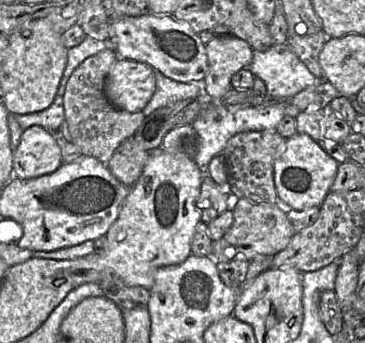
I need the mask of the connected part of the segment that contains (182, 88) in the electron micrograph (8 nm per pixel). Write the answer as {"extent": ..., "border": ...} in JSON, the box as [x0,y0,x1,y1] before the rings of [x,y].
{"extent":[142,70,204,116],"border":[[[155,70],[155,92],[142,112],[149,116],[155,110],[174,103],[196,99],[204,92],[202,82],[183,83],[172,80]]]}

